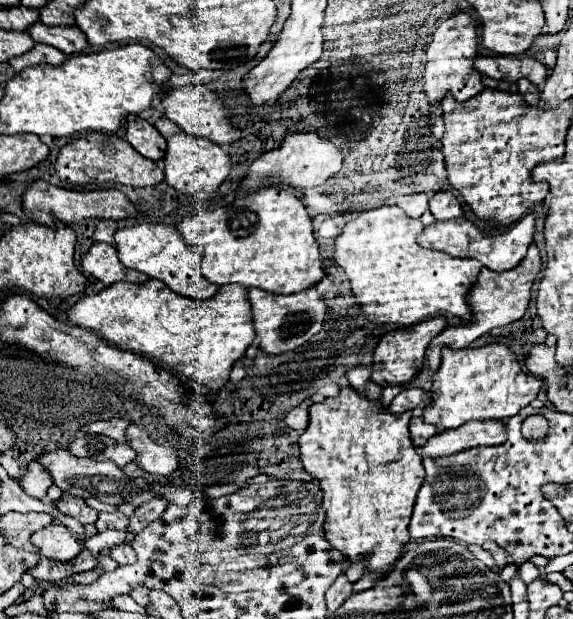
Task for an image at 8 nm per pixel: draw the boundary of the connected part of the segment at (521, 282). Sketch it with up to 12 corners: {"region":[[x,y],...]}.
{"region":[[540,255],[506,273],[480,269],[466,301],[472,321],[448,327],[426,350],[430,375],[442,347],[468,347],[524,317]]}

